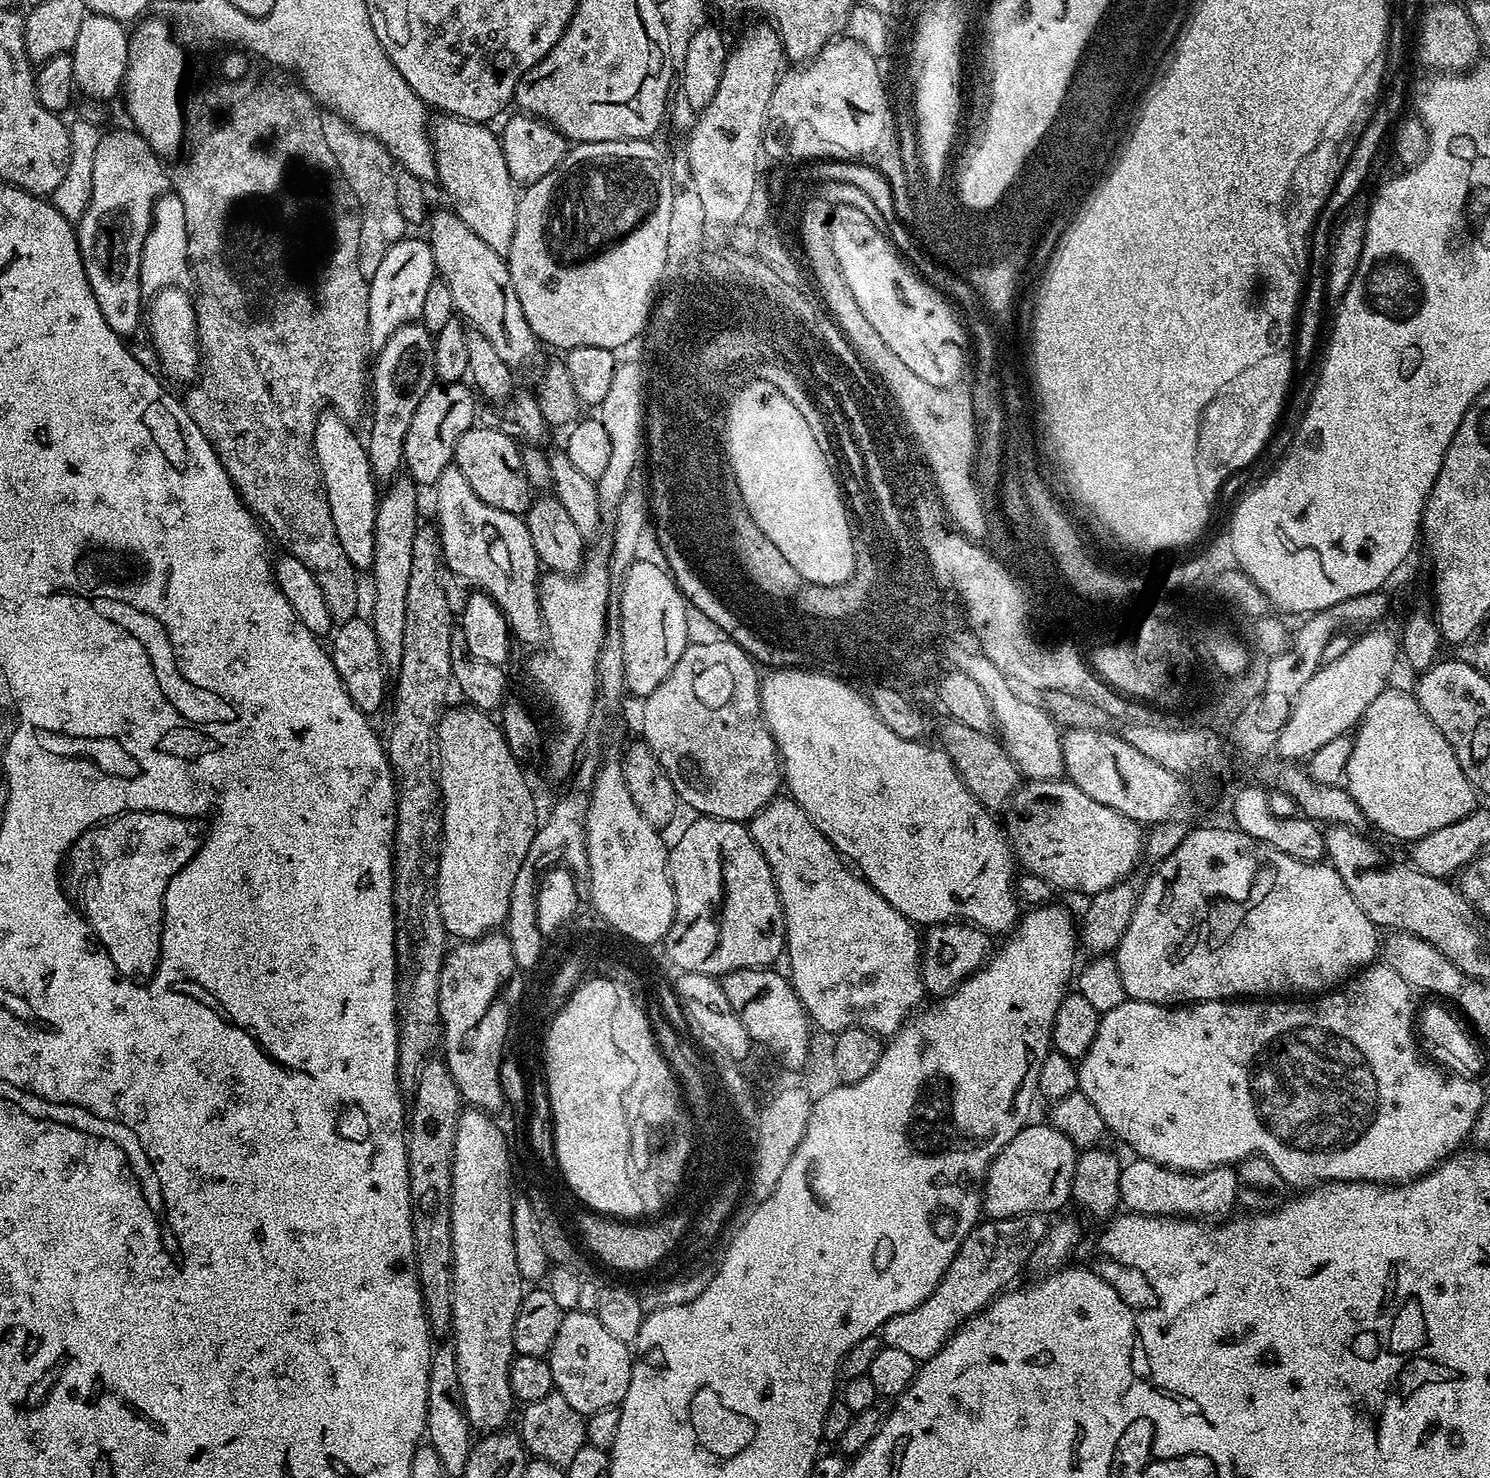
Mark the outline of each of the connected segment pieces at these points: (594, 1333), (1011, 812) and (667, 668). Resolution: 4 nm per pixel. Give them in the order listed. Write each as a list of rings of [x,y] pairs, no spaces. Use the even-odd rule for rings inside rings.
[[[565,1311],[558,1326],[558,1338],[554,1338],[554,1346],[548,1352],[546,1359],[552,1371],[555,1391],[560,1392],[562,1398],[566,1398],[566,1402],[570,1402],[570,1406],[574,1406],[574,1410],[578,1410],[586,1418],[593,1416],[598,1410],[620,1405],[630,1386],[634,1356],[629,1345],[610,1334],[591,1311]]]
[[[1067,778],[1021,783],[1002,815],[1002,828],[1015,859],[1019,863],[1021,860],[1025,864],[1023,867],[1038,878],[1046,878],[1046,882],[1050,882],[1053,889],[1059,891],[1061,888],[1064,892],[1104,892],[1119,880],[1128,879],[1139,865],[1136,863],[1142,860],[1145,829],[1136,821],[1126,818],[1126,814],[1110,806],[1102,806],[1102,802],[1094,802],[1094,798],[1082,794],[1082,790],[1078,790],[1078,786],[1074,786]]]
[[[638,558],[619,581],[620,629],[624,651],[624,683],[637,698],[649,696],[678,666],[678,658],[689,646],[688,612],[690,605],[680,592],[676,579],[663,563]]]

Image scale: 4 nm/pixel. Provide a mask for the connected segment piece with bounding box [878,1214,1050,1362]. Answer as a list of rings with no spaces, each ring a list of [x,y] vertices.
[[[1043,1215],[1015,1216],[1005,1220],[989,1220],[977,1223],[972,1233],[964,1239],[958,1254],[950,1262],[946,1274],[938,1282],[934,1294],[926,1298],[914,1310],[898,1314],[884,1323],[878,1335],[883,1347],[902,1350],[917,1362],[929,1360],[950,1339],[952,1333],[964,1321],[981,1312],[1013,1283],[1012,1279],[1028,1267],[1034,1246],[1042,1242],[1050,1224]]]

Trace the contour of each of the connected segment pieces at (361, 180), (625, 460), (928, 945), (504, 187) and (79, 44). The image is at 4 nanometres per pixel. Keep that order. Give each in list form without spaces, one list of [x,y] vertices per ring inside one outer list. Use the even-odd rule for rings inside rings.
[[[335,114],[321,115],[320,121],[322,122],[322,134],[326,134],[326,142],[346,178],[350,190],[354,190],[356,206],[360,209],[360,269],[364,276],[370,278],[374,274],[374,270],[378,270],[382,258],[386,258],[386,252],[390,250],[390,246],[394,246],[406,236],[406,232],[404,232],[406,223],[401,212],[401,199],[396,189],[398,172],[394,167],[392,155],[373,136],[367,136],[365,132],[360,132],[345,122],[341,116]]]
[[[623,361],[614,372],[614,379],[610,382],[609,393],[598,408],[598,419],[610,435],[611,456],[602,478],[597,480],[599,498],[603,507],[614,508],[619,505],[622,497],[631,485],[630,478],[638,464],[640,454],[643,455],[645,439],[645,411],[648,401],[648,381],[638,362]]]
[[[945,922],[933,924],[922,936],[920,954],[920,977],[925,993],[939,998],[947,996],[961,984],[967,976],[973,976],[988,963],[993,951],[993,937],[982,928],[967,922]]]
[[[440,114],[430,124],[432,149],[436,159],[436,180],[444,187],[446,195],[452,199],[451,207],[456,215],[466,222],[472,230],[488,246],[490,250],[501,254],[507,253],[510,242],[514,238],[514,222],[516,221],[517,185],[512,183],[510,172],[506,170],[506,158],[502,154],[499,135],[491,132],[489,125],[475,120],[463,120],[461,116]]]
[[[93,12],[85,15],[78,38],[71,50],[72,79],[92,100],[112,100],[121,95],[124,75],[128,69],[128,38],[130,32],[121,21],[106,14]]]

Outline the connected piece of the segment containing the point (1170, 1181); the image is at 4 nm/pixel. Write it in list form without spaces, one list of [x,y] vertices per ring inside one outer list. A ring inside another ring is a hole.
[[[1132,1158],[1132,1161],[1125,1163],[1120,1170],[1120,1204],[1127,1209],[1128,1212],[1138,1212],[1142,1216],[1174,1216],[1177,1218],[1212,1218],[1208,1216],[1220,1216],[1223,1217],[1225,1214],[1233,1211],[1233,1206],[1237,1203],[1236,1191],[1238,1190],[1238,1178],[1236,1177],[1235,1167],[1225,1166],[1222,1168],[1211,1168],[1205,1172],[1193,1172],[1191,1174],[1185,1174],[1183,1172],[1177,1172],[1175,1170],[1170,1171],[1165,1164],[1159,1164],[1153,1160],[1142,1160],[1139,1158]]]

